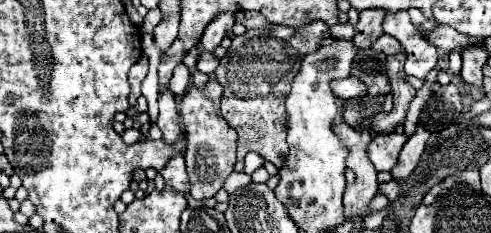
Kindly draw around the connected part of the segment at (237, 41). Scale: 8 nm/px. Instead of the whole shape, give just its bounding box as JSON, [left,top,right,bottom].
[214,22,330,168]

